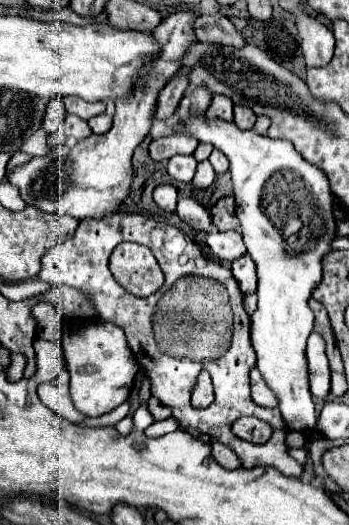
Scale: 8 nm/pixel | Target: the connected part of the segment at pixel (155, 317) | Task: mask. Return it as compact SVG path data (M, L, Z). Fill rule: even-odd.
M113 214L105 220L83 220L75 232L73 238L53 246L43 258L41 258L41 270L39 270L39 280L47 284L71 284L83 292L91 292L93 304L97 308L97 314L105 322L113 322L125 332L127 344L131 352L135 354L137 362L145 370L151 382L151 396L161 400L163 404L173 408L173 416L179 422L179 428L189 432L193 438L203 438L203 440L219 440L225 446L229 446L243 462L243 468L253 468L253 466L275 466L279 472L285 476L301 476L303 468L289 456L287 444L285 444L285 422L281 418L279 408L261 408L253 404L249 396L249 370L255 366L255 350L251 343L250 315L243 310L243 292L239 290L239 282L235 280L233 272L229 268L223 268L217 262L207 260L201 254L201 248L189 240L181 230L163 224L155 218L149 218L145 214ZM123 242L137 242L145 244L157 258L163 274L165 274L165 284L163 288L153 294L149 300L139 298L129 294L125 288L121 288L113 274L109 272L109 256L117 244ZM201 370L207 370L213 386L215 386L215 402L207 408L193 408L191 406L191 390L195 386L195 378ZM241 416L255 416L263 422L267 422L273 428L271 438L267 444L249 444L241 438L237 438L231 432L231 424L241 418Z

